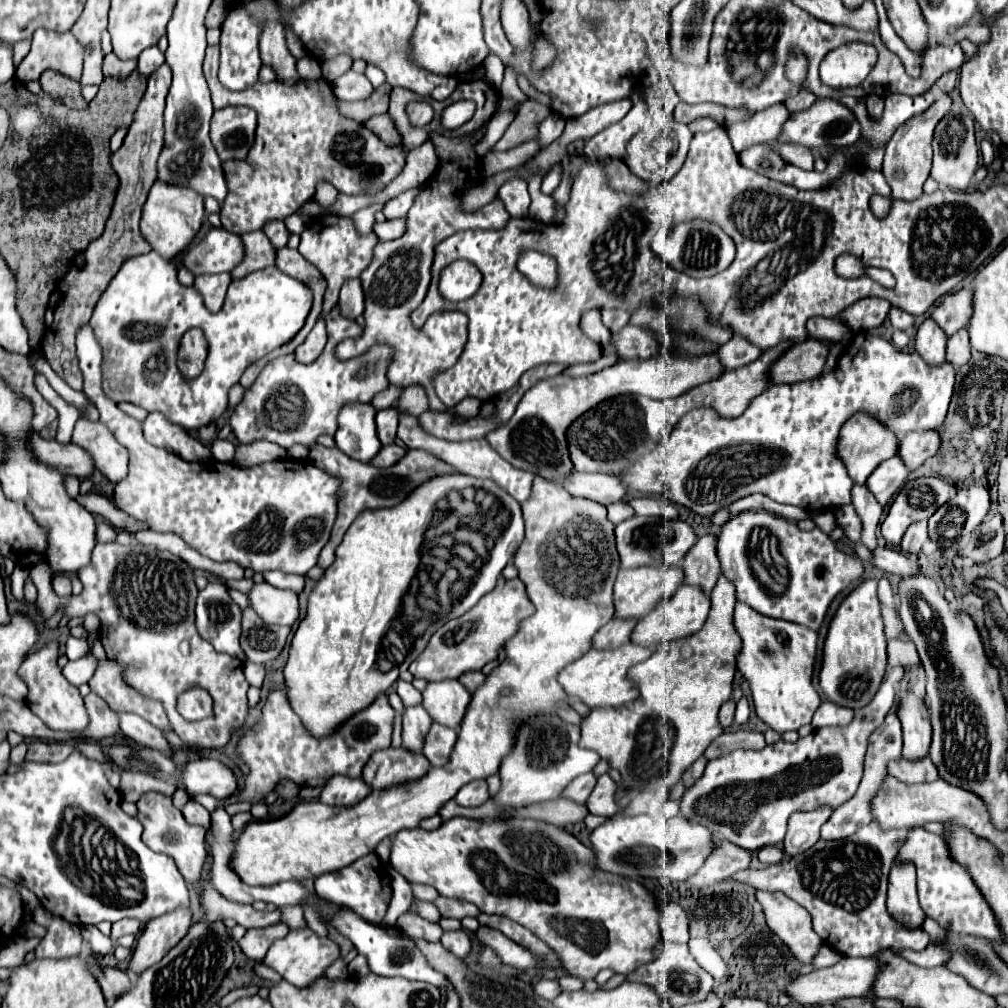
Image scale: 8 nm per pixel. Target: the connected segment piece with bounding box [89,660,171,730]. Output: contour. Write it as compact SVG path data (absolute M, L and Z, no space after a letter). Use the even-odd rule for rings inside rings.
M111 660L99 662L93 678L89 680L89 686L91 692L101 696L113 712L127 710L145 718L147 722L151 722L161 730L171 730L171 726L167 726L167 716L163 714L163 706L159 706L159 702L151 698L143 698L143 694L139 694L137 690L131 690L123 682L117 662Z

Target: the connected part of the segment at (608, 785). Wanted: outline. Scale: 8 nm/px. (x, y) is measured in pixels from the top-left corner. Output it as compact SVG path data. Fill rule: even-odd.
M609 774L599 776L597 786L595 786L591 798L586 802L589 813L595 814L595 816L603 816L603 818L613 818L621 812L622 808L617 806L613 800L615 788L617 788L617 784L613 782L613 778Z

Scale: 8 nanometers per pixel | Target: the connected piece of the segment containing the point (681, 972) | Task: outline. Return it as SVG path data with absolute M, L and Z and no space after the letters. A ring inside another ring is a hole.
M661 942L655 948L655 960L639 966L631 974L633 982L647 984L651 986L661 998L665 998L671 1006L683 1006L691 1002L703 1000L711 990L713 990L713 978L707 974L691 956L687 944L677 944L677 942Z

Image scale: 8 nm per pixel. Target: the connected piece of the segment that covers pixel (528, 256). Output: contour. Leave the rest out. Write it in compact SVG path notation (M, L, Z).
M525 250L523 260L517 262L517 268L535 286L543 286L543 288L557 286L557 262L547 254Z

